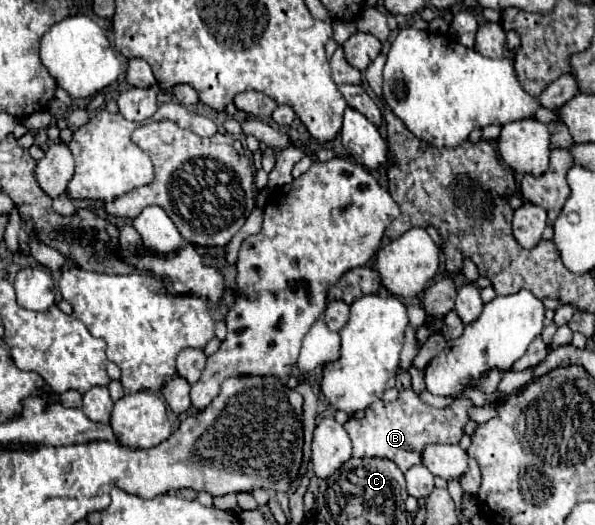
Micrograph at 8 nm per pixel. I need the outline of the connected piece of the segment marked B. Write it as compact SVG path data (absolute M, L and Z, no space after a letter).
M412 389L400 391L396 401L374 401L364 419L350 419L344 427L354 445L354 457L384 457L394 461L402 471L422 463L422 447L426 443L458 443L462 439L462 427L468 421L470 399L454 399L446 409L434 409L426 405Z

